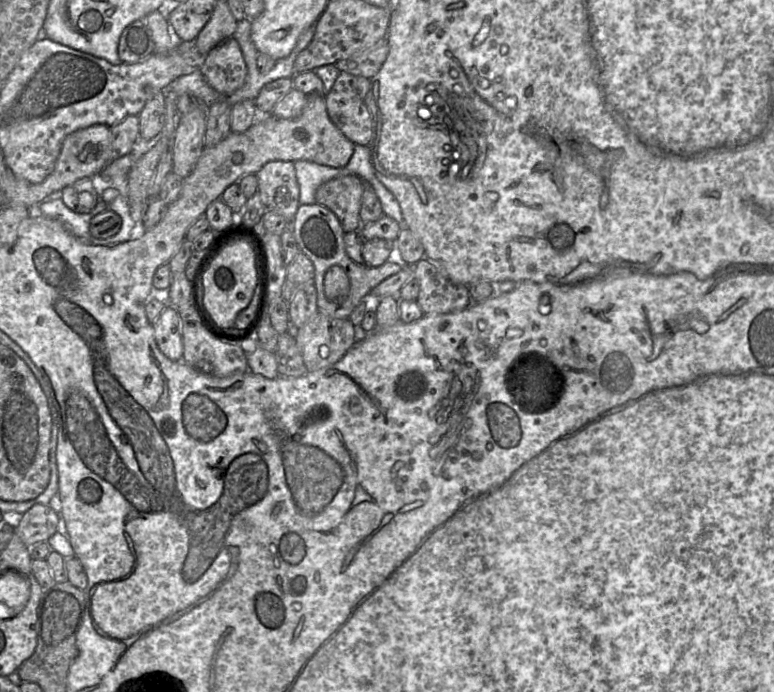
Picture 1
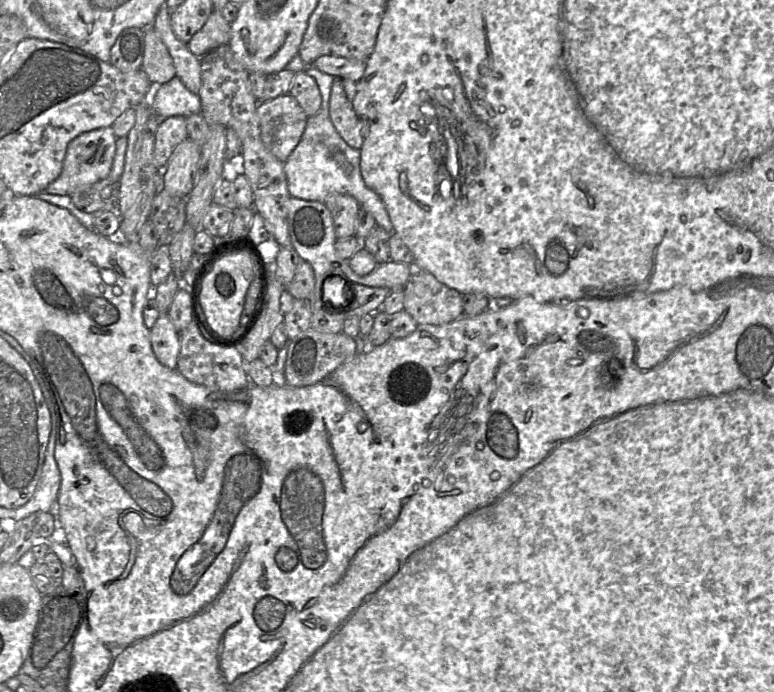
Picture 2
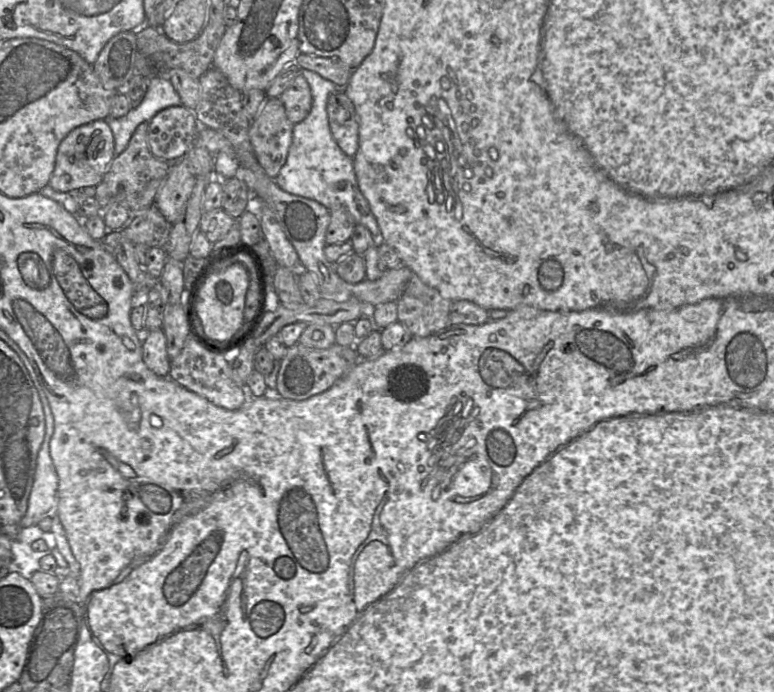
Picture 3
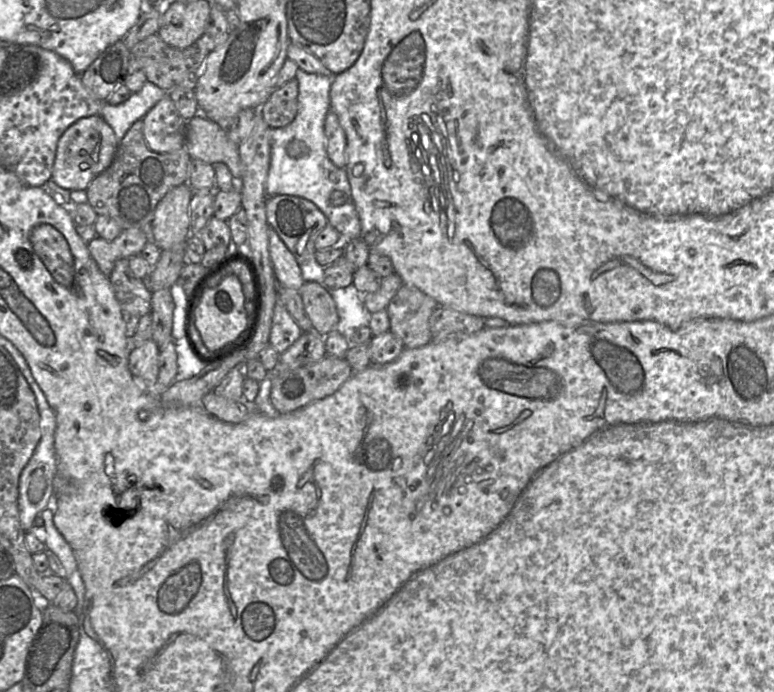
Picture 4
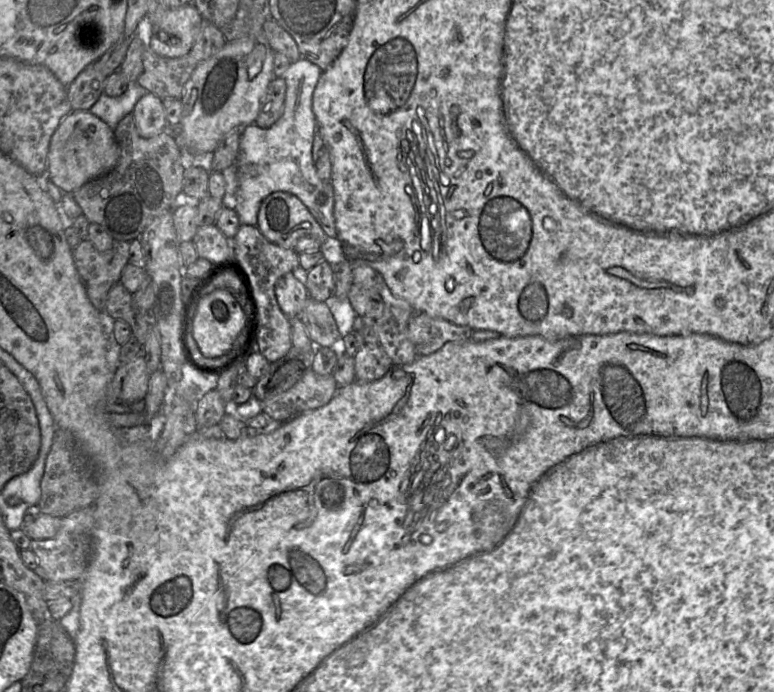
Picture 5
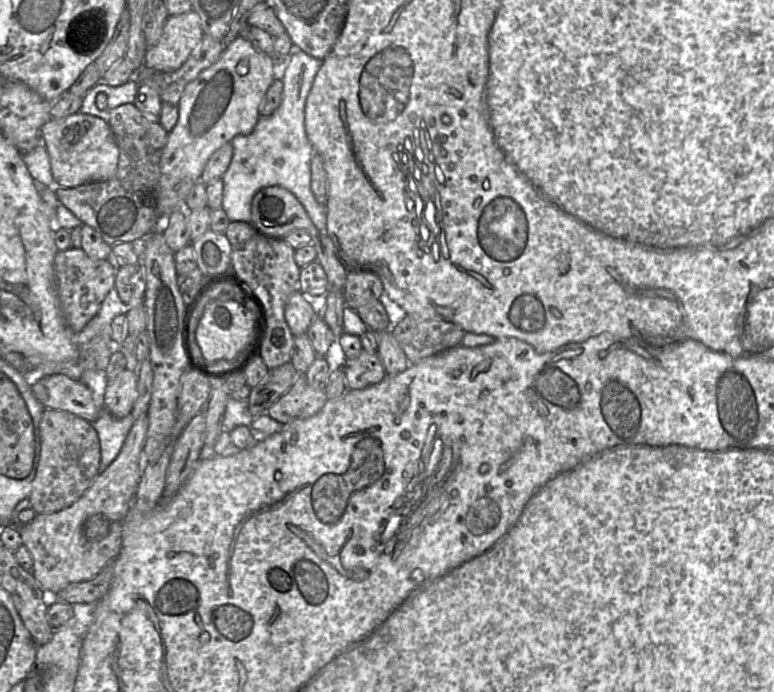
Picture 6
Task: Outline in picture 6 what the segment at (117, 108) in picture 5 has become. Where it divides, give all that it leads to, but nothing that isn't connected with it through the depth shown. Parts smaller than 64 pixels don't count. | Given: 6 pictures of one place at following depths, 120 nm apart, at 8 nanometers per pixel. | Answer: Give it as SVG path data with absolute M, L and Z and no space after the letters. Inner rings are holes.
M135 77L117 87L101 81L87 92L79 112L99 117L108 123L113 109L123 104L134 104L139 86Z

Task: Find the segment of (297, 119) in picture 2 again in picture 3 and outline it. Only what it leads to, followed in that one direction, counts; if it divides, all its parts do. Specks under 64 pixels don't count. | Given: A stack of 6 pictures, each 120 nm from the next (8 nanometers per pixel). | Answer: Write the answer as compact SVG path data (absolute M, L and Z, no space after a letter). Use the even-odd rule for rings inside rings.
M267 98L249 128L249 139L257 161L271 179L275 179L286 162L293 141L294 124L288 119L279 98Z

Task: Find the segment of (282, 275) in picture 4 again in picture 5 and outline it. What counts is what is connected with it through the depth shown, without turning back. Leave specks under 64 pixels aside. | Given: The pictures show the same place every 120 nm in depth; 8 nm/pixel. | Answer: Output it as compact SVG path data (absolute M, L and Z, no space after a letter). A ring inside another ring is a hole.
M293 272L279 278L275 294L281 310L288 318L297 318L310 298L305 285Z

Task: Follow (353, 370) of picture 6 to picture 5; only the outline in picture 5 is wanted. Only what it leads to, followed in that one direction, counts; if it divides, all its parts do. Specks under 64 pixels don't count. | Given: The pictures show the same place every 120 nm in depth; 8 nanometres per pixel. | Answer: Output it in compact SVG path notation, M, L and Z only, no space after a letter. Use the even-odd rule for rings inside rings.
M364 344L353 356L356 379L372 382L382 378L392 367L392 361L378 344Z

